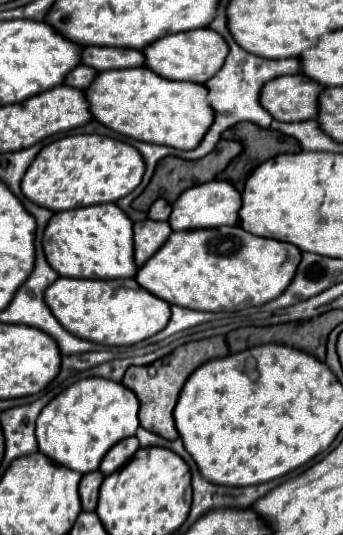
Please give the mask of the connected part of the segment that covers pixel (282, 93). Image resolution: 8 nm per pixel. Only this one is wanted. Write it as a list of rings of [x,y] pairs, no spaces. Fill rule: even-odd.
[[[306,75],[268,81],[262,87],[262,107],[278,121],[308,121],[318,117],[318,97],[324,87]]]

